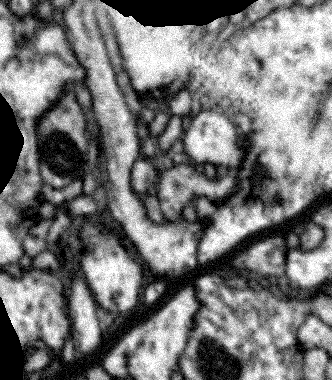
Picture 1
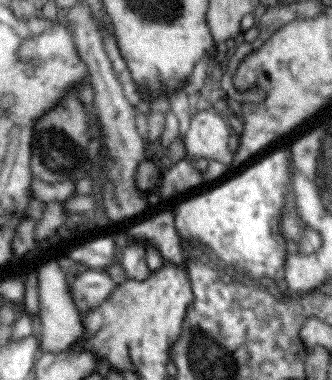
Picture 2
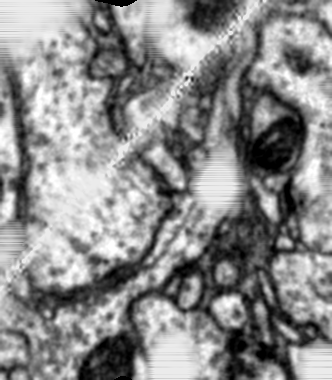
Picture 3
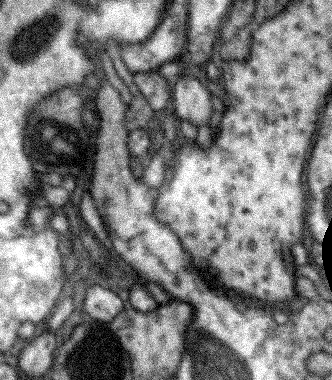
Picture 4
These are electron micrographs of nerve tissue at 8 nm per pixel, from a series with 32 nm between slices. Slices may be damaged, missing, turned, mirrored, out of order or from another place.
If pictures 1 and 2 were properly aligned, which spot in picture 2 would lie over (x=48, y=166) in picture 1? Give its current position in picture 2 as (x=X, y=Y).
(x=38, y=160)

